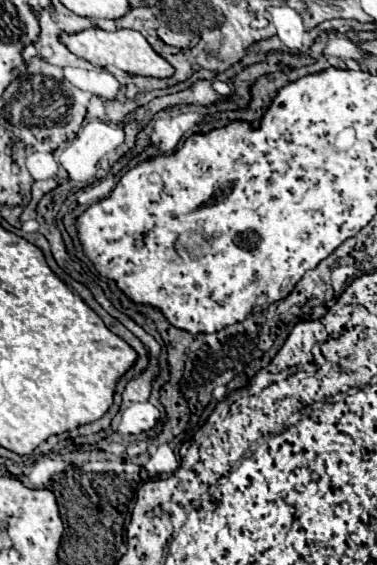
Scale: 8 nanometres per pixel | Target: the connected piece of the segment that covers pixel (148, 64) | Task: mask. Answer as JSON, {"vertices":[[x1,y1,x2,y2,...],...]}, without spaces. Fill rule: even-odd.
{"vertices":[[87,28,81,32,61,32,59,40,79,58,85,58,87,62,95,64,95,66,115,66,127,74,143,74,143,76,155,76,155,78,165,78,165,76,173,76,173,68,167,64,167,60,163,60,151,46,149,42,135,30,125,30,125,28,117,28,113,32,101,30,101,28]]}

